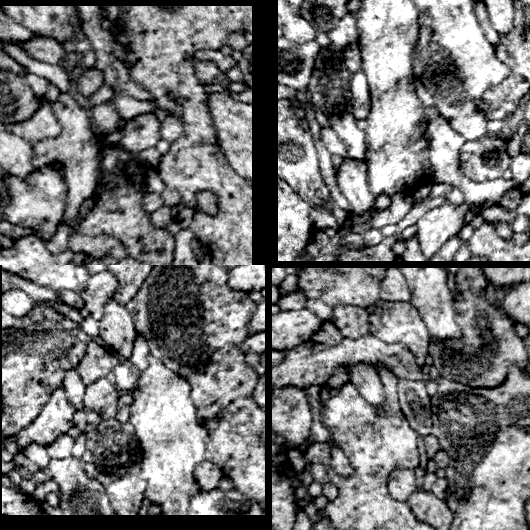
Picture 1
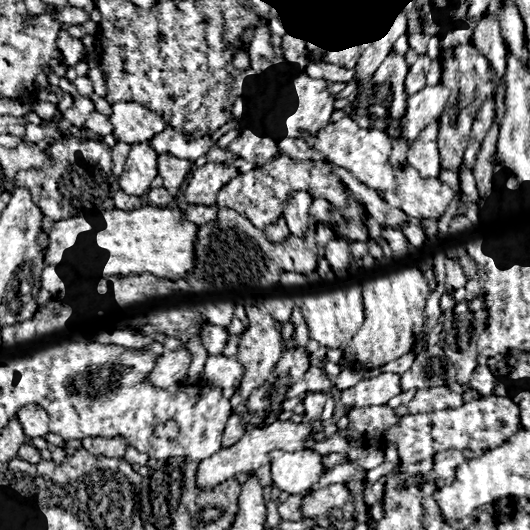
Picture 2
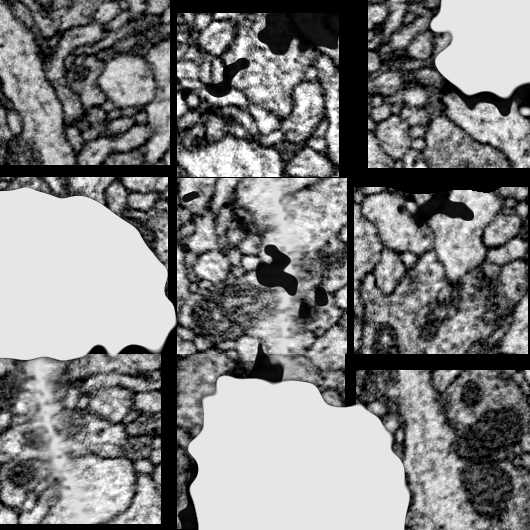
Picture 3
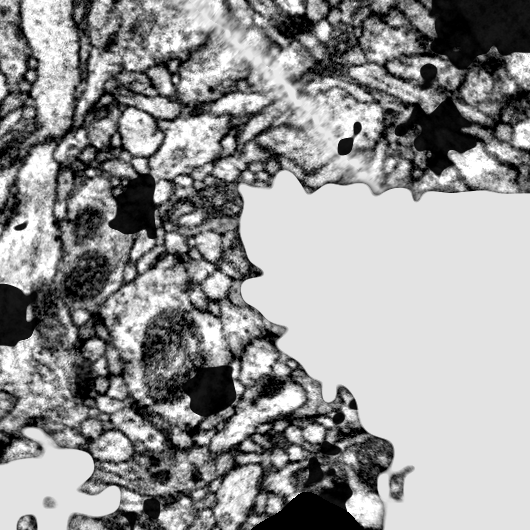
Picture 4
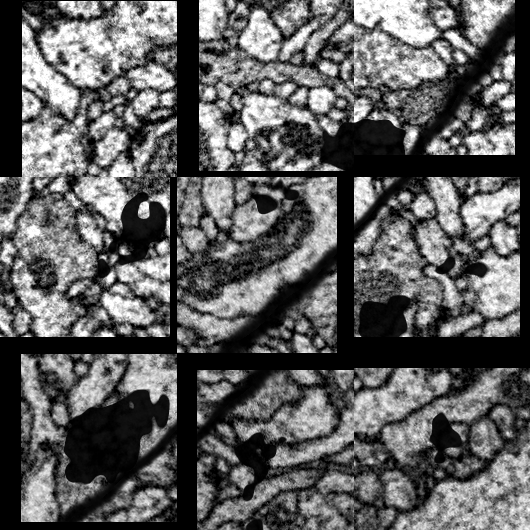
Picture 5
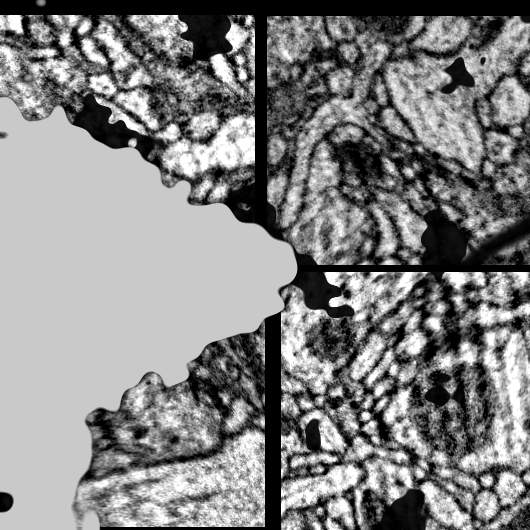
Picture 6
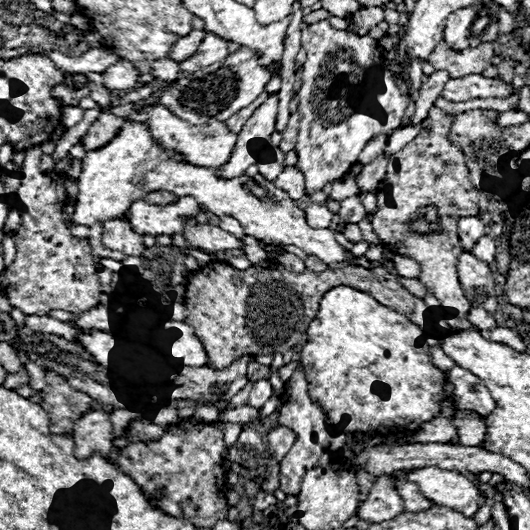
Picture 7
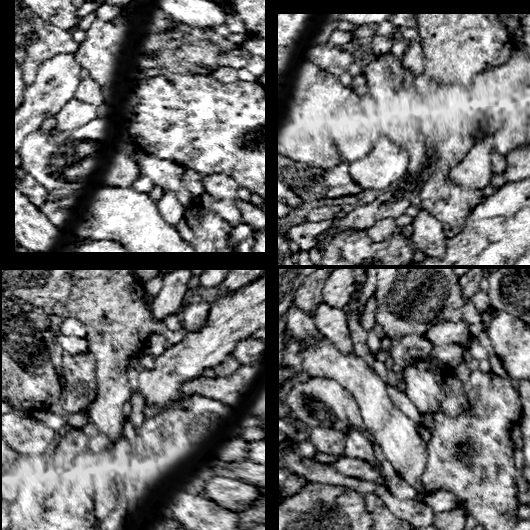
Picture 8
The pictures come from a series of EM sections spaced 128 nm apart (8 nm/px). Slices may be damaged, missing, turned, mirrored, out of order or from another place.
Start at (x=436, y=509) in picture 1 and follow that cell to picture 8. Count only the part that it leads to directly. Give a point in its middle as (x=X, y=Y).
(x=442, y=334)

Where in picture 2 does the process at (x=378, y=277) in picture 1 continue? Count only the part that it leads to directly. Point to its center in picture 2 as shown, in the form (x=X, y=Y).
(x=262, y=348)

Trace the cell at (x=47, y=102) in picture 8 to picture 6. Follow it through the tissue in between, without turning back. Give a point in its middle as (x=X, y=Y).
(x=292, y=493)

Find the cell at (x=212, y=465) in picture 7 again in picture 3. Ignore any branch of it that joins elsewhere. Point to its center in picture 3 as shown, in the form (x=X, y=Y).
(x=113, y=403)

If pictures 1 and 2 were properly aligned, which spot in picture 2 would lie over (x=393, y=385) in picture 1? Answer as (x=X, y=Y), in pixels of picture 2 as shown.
(x=138, y=414)

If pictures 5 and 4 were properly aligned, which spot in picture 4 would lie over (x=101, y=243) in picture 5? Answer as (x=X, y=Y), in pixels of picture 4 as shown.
(x=139, y=252)

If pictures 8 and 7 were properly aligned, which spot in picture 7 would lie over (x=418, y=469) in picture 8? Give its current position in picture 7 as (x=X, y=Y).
(x=390, y=100)

